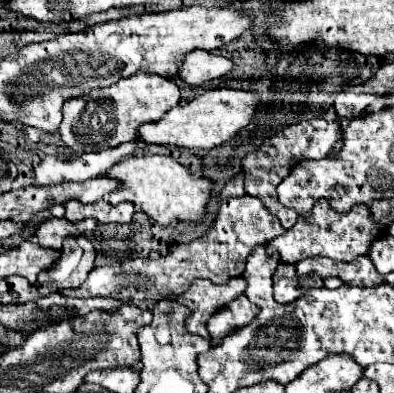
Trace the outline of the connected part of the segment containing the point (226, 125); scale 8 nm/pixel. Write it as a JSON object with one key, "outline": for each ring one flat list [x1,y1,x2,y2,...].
{"outline":[[211,89,195,99,169,109,159,121,139,127,139,141,147,145,173,145,185,149,213,149,237,135,239,129,249,125,257,107,257,95,251,91]]}

